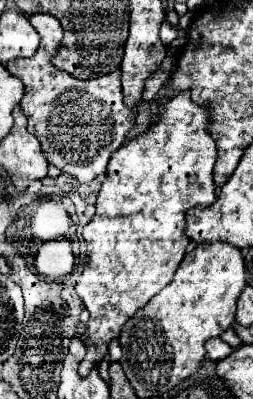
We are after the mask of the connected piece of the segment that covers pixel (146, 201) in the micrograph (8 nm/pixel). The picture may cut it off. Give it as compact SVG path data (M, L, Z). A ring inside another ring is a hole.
M188 92L160 100L160 106L160 122L112 154L96 214L82 232L88 250L76 294L90 312L88 352L78 368L82 378L106 358L110 342L120 336L124 324L172 282L190 244L182 236L186 212L194 206L212 206L216 200L212 180L216 144L206 132L210 114L194 104Z

